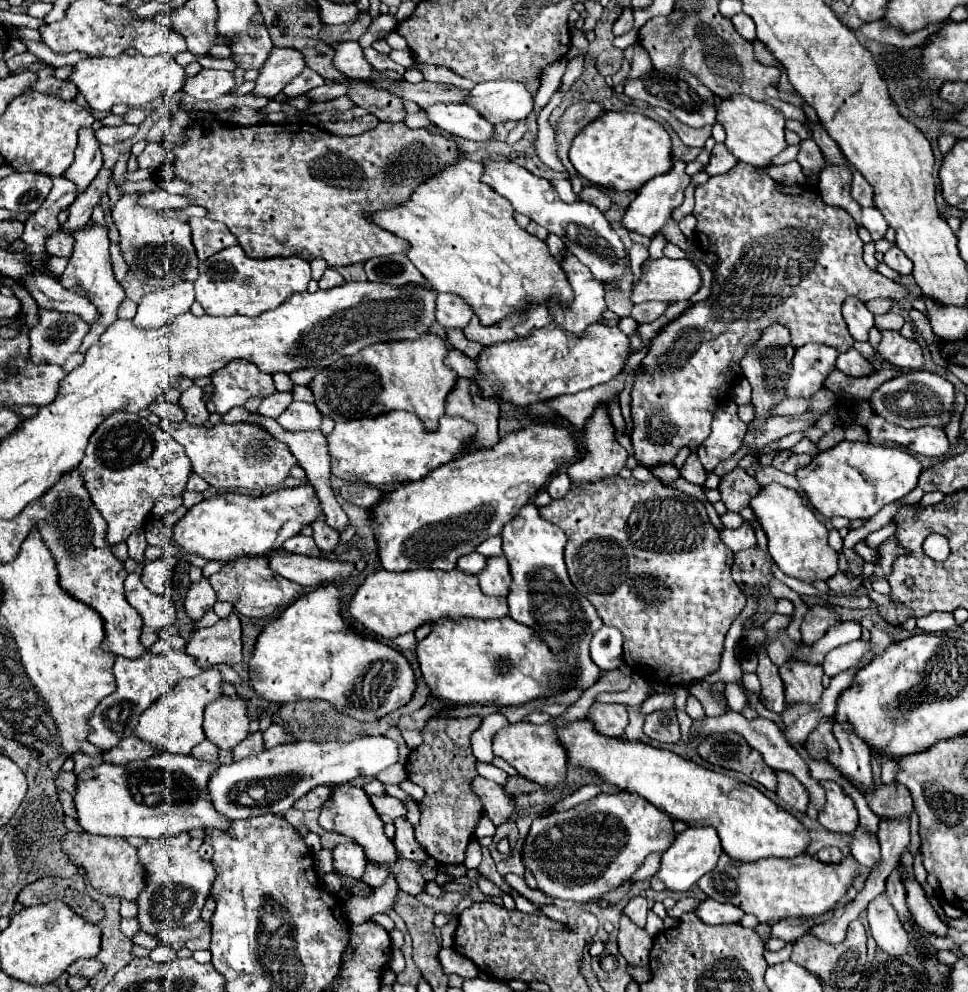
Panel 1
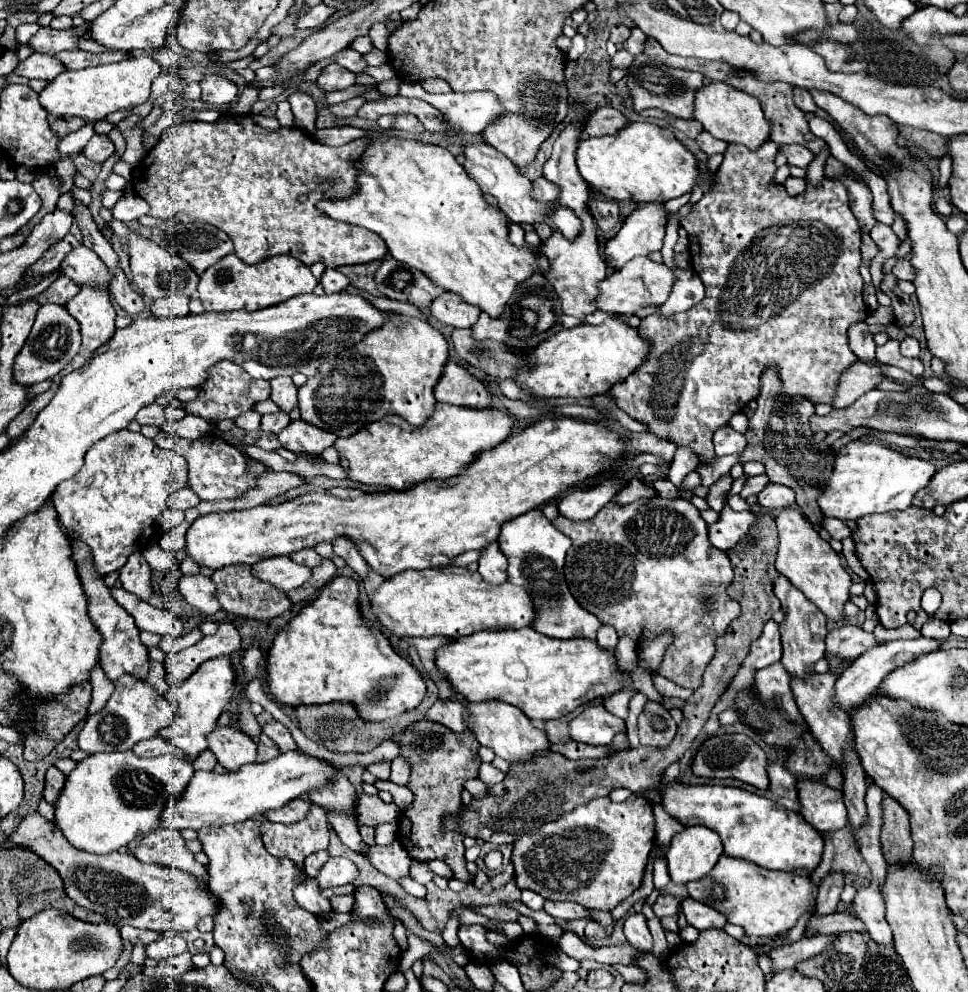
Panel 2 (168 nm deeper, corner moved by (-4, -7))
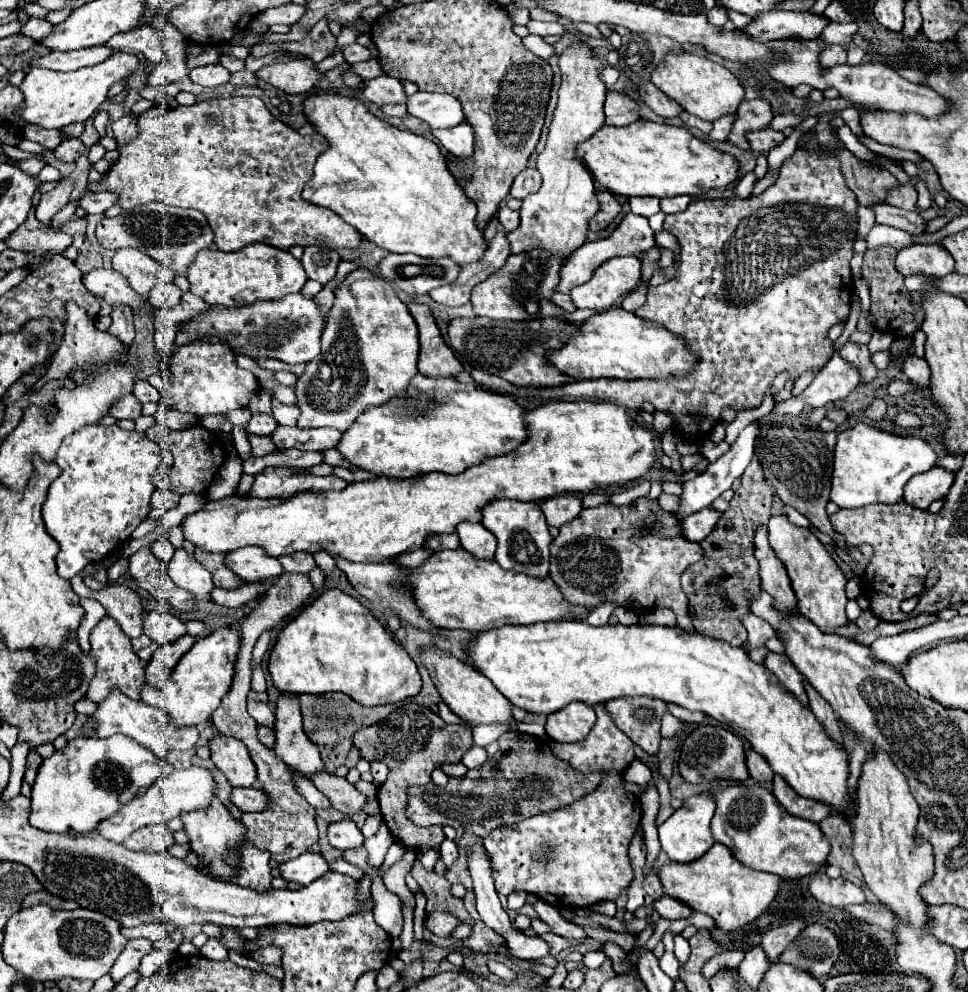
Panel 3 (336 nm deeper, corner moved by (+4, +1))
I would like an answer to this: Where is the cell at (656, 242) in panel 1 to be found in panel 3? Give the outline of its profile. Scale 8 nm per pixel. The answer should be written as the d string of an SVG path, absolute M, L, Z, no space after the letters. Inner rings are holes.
M724 117L724 119L718 119L716 123L714 123L714 129L710 131L710 139L712 141L724 141L726 137L728 137L728 133L730 133L730 129L732 129L732 119L728 117Z

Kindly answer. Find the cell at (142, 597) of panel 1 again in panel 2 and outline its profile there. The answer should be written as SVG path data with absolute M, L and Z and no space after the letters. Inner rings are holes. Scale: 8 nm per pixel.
M112 587L112 597L120 607L124 607L136 621L138 629L158 633L158 635L170 635L170 637L182 637L184 627L178 617L174 617L166 609L156 609L148 603L140 603L134 599L134 595L124 593L122 587Z

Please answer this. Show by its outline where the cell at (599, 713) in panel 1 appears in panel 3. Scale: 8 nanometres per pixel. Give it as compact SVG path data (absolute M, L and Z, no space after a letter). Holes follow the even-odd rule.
M574 701L568 707L550 713L546 733L558 743L576 743L584 739L596 723L596 713L590 705Z

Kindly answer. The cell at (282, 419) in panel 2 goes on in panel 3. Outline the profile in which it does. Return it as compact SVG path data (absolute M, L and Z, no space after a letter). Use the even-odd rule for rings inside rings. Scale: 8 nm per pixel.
M256 413L256 415L252 415L250 423L246 425L246 431L254 433L254 435L270 435L276 427L278 427L278 423L276 423L274 415Z

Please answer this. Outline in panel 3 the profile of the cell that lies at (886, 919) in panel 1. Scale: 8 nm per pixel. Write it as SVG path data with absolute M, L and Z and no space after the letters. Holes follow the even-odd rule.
M818 873L810 881L808 889L818 901L834 907L846 907L846 903L866 903L866 897L860 887L842 877L831 879L826 873Z

